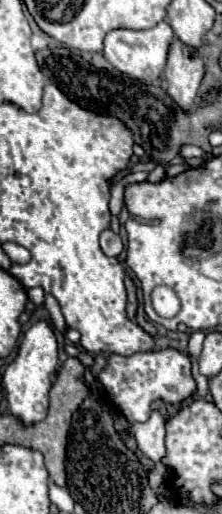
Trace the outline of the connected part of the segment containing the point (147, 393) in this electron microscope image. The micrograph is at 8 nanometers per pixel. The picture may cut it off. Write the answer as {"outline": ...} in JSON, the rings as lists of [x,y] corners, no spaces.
{"outline":[[[155,350],[155,352],[139,352],[133,356],[109,354],[105,368],[99,372],[97,380],[103,384],[107,398],[115,408],[127,418],[127,432],[121,432],[121,440],[133,436],[131,426],[135,422],[147,422],[151,416],[151,402],[163,400],[169,404],[181,404],[195,392],[195,380],[191,376],[191,360],[187,354],[177,350]]]}

